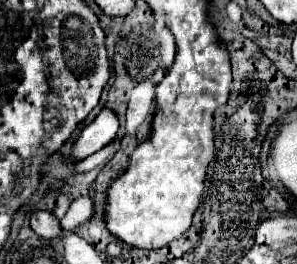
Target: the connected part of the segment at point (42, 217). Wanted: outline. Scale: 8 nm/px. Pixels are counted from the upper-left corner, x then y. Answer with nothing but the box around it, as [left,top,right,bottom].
[30,210,62,240]

